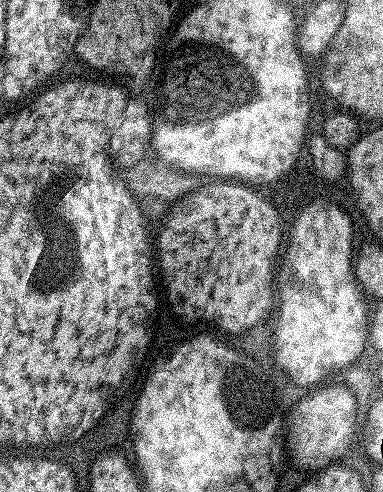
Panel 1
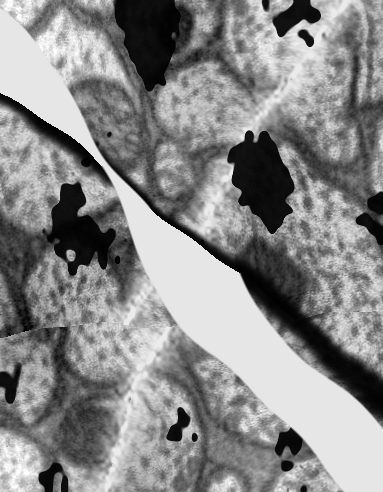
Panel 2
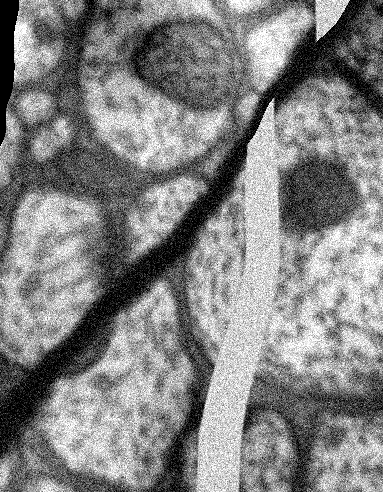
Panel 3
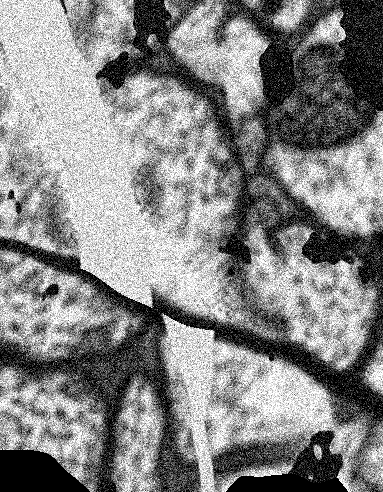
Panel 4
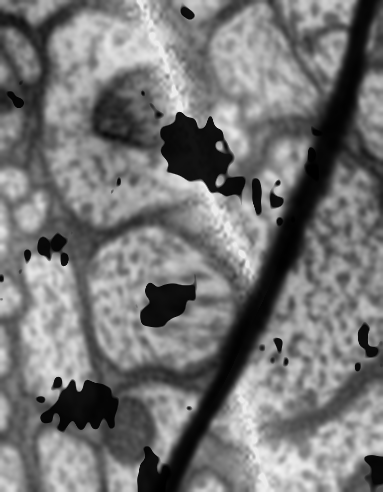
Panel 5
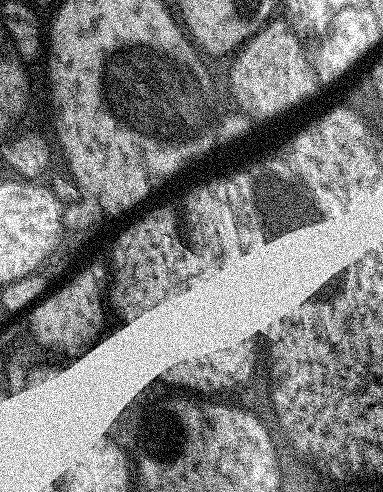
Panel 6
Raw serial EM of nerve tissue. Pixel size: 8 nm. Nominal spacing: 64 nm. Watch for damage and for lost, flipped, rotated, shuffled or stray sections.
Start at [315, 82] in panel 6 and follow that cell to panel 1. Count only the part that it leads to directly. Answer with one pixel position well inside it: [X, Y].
[133, 20]

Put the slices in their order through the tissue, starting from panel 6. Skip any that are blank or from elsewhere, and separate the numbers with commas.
6, 2, 1, 5, 3, 4

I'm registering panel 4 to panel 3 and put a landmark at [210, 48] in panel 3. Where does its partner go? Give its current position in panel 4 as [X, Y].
[308, 75]

